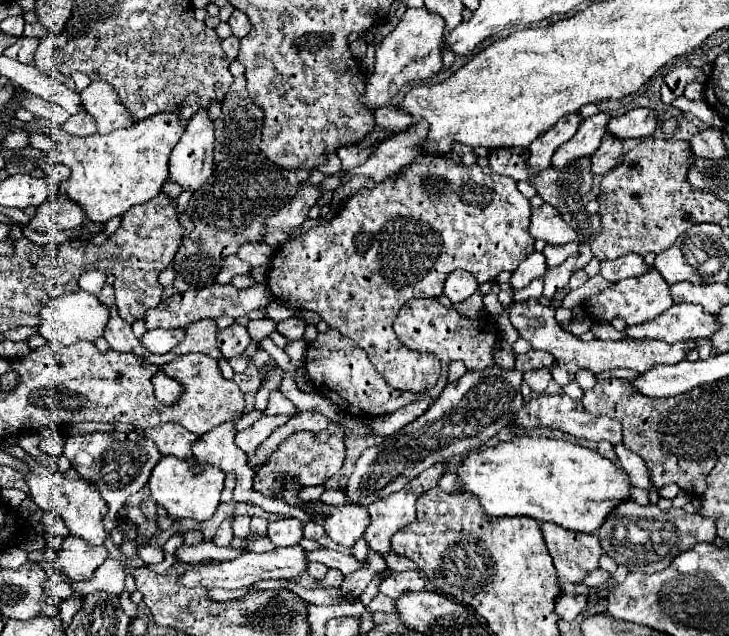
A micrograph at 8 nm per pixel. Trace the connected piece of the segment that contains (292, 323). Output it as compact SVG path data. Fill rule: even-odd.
M288 318L284 322L278 322L278 332L288 340L300 340L304 336L304 330L306 330L306 322L300 318Z

